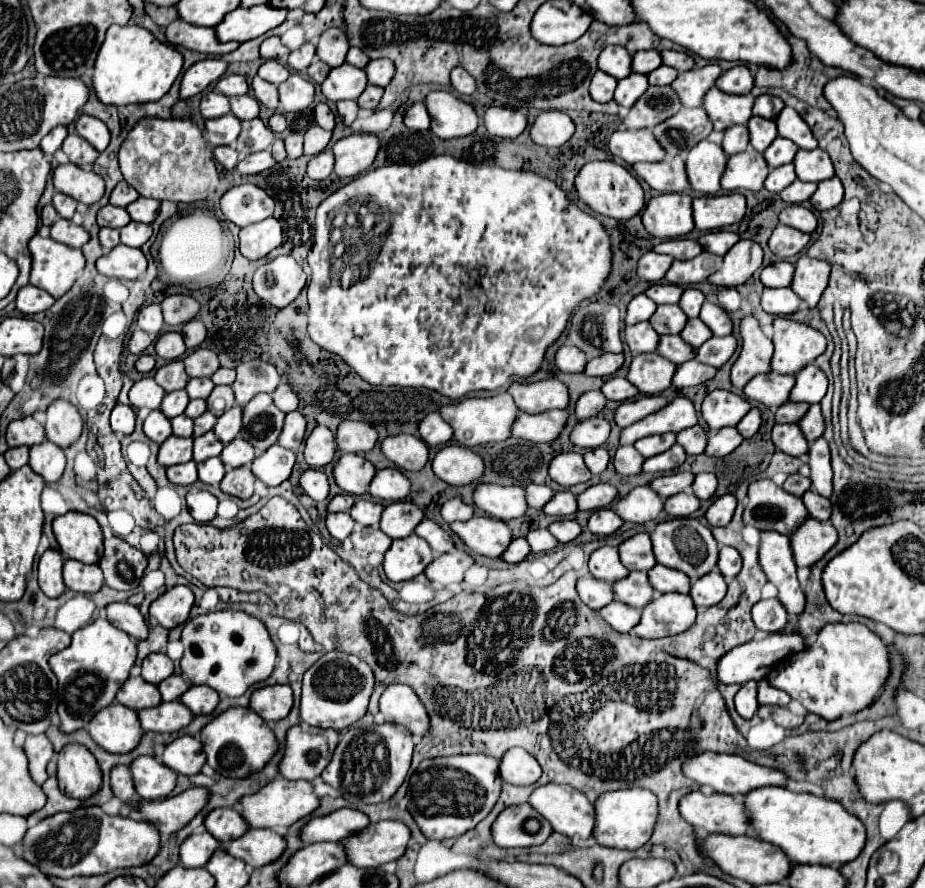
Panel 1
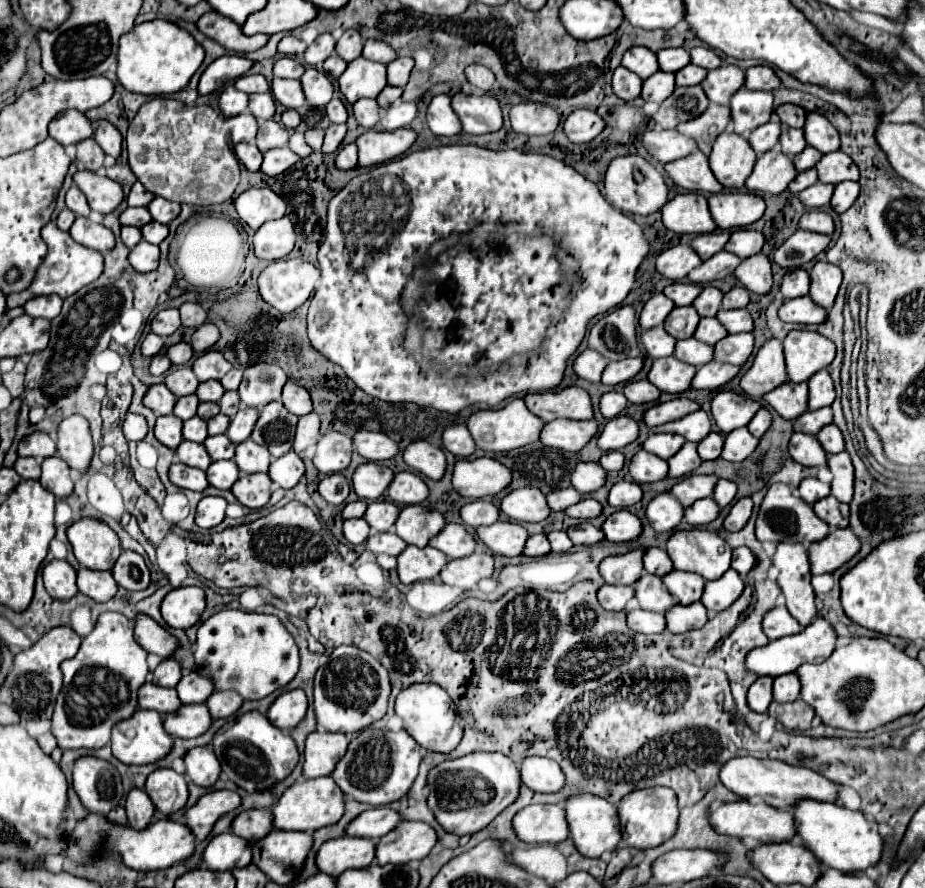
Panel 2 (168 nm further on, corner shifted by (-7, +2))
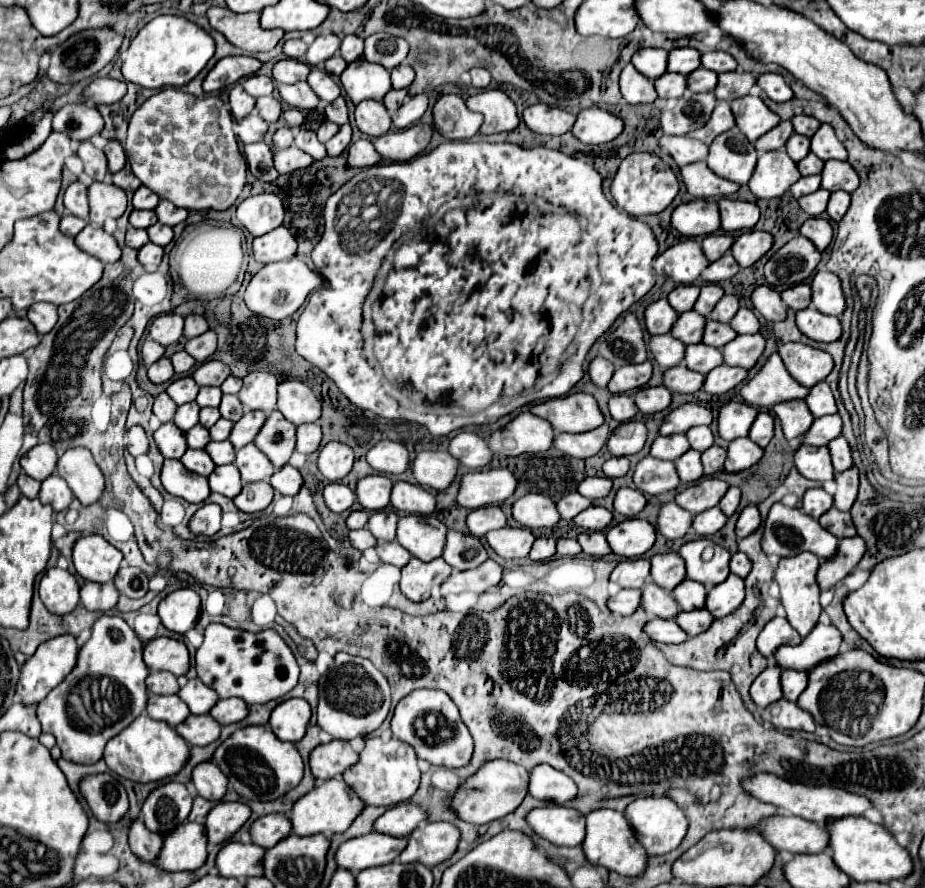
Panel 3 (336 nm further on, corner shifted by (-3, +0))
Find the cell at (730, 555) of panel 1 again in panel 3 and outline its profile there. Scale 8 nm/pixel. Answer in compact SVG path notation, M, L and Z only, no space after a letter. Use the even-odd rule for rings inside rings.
M742 552L732 554L732 558L730 558L730 572L734 572L740 578L746 578L750 568L752 568L752 564L750 564L750 560Z

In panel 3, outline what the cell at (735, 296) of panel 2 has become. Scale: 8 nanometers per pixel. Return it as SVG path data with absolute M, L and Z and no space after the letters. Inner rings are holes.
M724 296L724 298L716 304L716 308L714 308L714 312L710 314L710 318L712 318L712 320L718 320L718 322L730 322L732 316L738 312L738 308L740 308L740 304L738 304L738 298L736 298L736 296Z

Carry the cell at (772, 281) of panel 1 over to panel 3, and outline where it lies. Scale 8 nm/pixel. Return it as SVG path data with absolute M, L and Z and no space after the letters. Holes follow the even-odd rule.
M802 282L798 286L792 286L788 290L782 292L782 302L786 306L790 306L792 310L802 310L806 306L810 306L810 290L808 290L808 284Z

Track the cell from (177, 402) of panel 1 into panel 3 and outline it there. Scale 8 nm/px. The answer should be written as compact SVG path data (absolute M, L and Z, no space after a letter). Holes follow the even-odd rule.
M188 402L188 404L178 406L178 410L174 414L174 424L186 432L198 424L198 412L200 412L200 406L196 402Z

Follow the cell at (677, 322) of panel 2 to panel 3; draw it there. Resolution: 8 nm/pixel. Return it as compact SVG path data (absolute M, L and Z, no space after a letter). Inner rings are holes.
M694 310L682 312L678 316L678 320L674 322L670 334L684 344L698 344L702 340L704 322L706 322L706 318L698 316L698 312L694 312Z

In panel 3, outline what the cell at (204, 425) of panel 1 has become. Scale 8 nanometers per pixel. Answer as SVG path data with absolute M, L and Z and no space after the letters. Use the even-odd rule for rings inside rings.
M220 418L212 428L210 428L210 438L212 440L226 440L232 430L232 422L226 418Z

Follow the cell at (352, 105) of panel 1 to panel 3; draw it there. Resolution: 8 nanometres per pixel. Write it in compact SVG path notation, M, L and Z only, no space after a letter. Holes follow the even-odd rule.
M362 100L356 106L356 126L366 136L382 136L390 130L392 122L382 102L378 100Z

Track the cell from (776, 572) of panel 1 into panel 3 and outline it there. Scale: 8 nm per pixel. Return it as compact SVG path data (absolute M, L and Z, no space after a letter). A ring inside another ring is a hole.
M802 552L802 554L796 554L796 556L780 558L778 568L776 568L776 574L774 574L774 580L776 580L778 586L780 586L780 602L782 602L784 610L786 610L788 622L790 622L790 626L792 626L802 638L808 636L808 632L816 626L818 616L820 616L820 612L822 612L820 602L818 602L820 588L818 588L818 584L816 584L818 564L820 564L820 558L818 558L818 556L814 556L814 554L810 554L810 552Z

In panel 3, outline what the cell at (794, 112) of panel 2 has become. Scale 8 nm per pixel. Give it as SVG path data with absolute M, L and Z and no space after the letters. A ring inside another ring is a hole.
M800 114L800 116L794 116L794 118L792 118L792 126L794 126L794 132L804 134L804 136L810 138L810 136L818 130L820 122L818 122L816 118L812 118L812 116L804 116L804 114Z

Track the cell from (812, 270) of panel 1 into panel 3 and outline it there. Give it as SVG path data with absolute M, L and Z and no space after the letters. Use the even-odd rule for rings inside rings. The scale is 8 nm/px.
M818 270L812 278L812 306L822 314L840 316L844 312L844 294L840 278L828 270Z

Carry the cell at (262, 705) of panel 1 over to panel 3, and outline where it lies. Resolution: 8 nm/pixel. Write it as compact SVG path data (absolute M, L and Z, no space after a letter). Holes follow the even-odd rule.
M290 698L280 702L272 714L268 726L272 732L286 742L298 742L306 734L310 720L310 706L304 698Z

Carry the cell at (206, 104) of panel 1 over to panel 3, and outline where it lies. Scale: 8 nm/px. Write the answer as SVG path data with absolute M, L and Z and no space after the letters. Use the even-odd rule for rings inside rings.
M236 84L230 90L230 108L232 108L232 116L236 120L240 120L242 116L248 116L254 110L254 104L256 104L256 98L246 94L240 84Z

